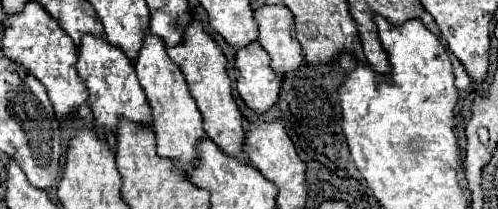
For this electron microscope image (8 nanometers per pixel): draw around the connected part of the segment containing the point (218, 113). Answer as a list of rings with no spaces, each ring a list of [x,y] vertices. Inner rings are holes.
[[[193,20],[183,36],[183,42],[179,42],[173,48],[167,48],[167,56],[181,68],[181,72],[187,78],[191,96],[197,102],[197,108],[203,116],[203,130],[207,132],[207,138],[213,140],[221,150],[225,150],[227,156],[233,156],[245,164],[249,164],[249,158],[243,154],[245,144],[245,122],[243,116],[235,104],[235,98],[231,94],[231,80],[227,76],[227,60],[221,54],[219,46],[213,42],[213,38],[203,30],[199,20]]]

